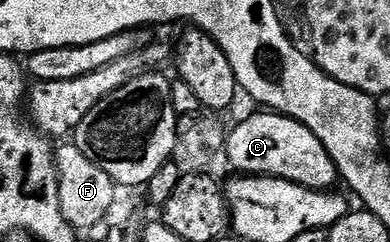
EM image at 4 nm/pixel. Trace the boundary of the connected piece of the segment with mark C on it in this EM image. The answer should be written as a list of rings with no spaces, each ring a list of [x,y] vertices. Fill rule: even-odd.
[[[258,111],[247,121],[236,124],[228,134],[226,140],[225,157],[237,169],[236,172],[245,175],[278,177],[293,181],[313,190],[324,190],[333,185],[333,181],[338,180],[337,166],[333,158],[327,153],[326,146],[319,141],[319,137],[311,129],[307,129],[301,122],[293,118],[287,118],[277,112]]]

